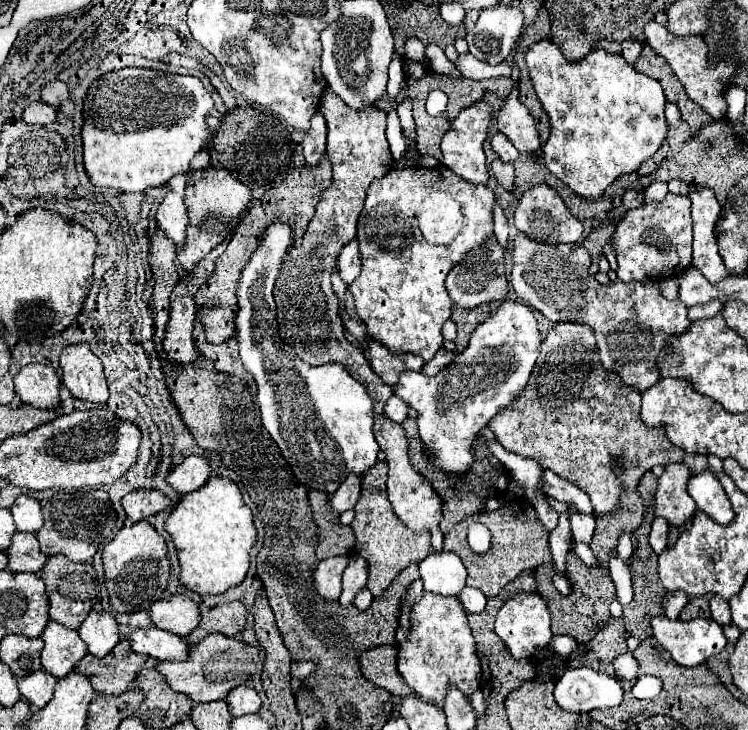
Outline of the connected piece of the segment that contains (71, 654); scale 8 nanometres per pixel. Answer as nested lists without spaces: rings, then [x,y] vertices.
[[[50,620],[42,636],[42,666],[46,672],[62,678],[76,668],[76,662],[88,654],[86,642],[78,636],[76,630],[68,630],[62,624]]]

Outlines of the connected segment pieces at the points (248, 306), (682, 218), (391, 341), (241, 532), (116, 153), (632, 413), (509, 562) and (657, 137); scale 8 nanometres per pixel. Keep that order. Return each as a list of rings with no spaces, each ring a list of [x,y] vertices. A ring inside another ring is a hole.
[[[284,222],[270,224],[262,244],[242,270],[236,292],[240,308],[236,336],[242,364],[254,376],[258,386],[264,428],[270,432],[282,456],[294,470],[294,476],[304,486],[332,494],[346,474],[364,474],[376,462],[378,442],[372,432],[372,400],[366,388],[350,378],[350,372],[342,364],[330,362],[310,366],[280,340],[272,288],[282,258],[290,246],[290,232],[290,226]]]
[[[668,194],[662,202],[644,202],[638,208],[628,210],[610,236],[610,244],[618,260],[616,274],[622,282],[646,282],[652,278],[664,280],[680,276],[692,262],[690,198]]]
[[[410,166],[406,170],[398,170],[392,168],[384,178],[374,180],[368,190],[366,190],[366,200],[364,200],[364,210],[358,218],[358,242],[360,242],[360,252],[362,252],[362,274],[350,284],[350,292],[354,296],[354,304],[358,310],[358,316],[362,318],[362,322],[366,324],[366,332],[378,340],[380,344],[384,344],[392,354],[402,354],[402,352],[410,352],[410,354],[418,354],[422,356],[426,362],[434,358],[434,354],[442,348],[442,324],[450,318],[450,308],[452,308],[452,300],[448,298],[446,290],[444,290],[444,280],[448,270],[452,270],[454,264],[458,264],[472,248],[482,246],[490,236],[492,236],[492,228],[494,228],[494,192],[484,186],[484,184],[472,184],[466,182],[464,178],[460,178],[458,174],[454,174],[450,168],[446,166],[436,166],[436,168],[424,168],[424,166]]]
[[[212,476],[200,490],[184,494],[178,506],[166,520],[166,530],[172,534],[178,548],[178,560],[182,566],[182,584],[190,590],[228,590],[238,586],[250,568],[250,550],[256,544],[256,526],[252,510],[246,506],[244,496],[236,482],[222,476]]]
[[[124,68],[98,78],[84,100],[84,166],[94,186],[108,186],[122,192],[146,192],[154,186],[164,186],[176,174],[190,174],[190,162],[200,152],[210,130],[206,124],[214,100],[200,78],[174,76],[158,70]]]
[[[556,322],[548,330],[544,342],[540,344],[540,356],[534,364],[526,388],[514,398],[510,408],[498,412],[490,420],[488,428],[496,434],[498,442],[506,450],[536,458],[544,468],[556,472],[564,480],[582,488],[590,496],[594,512],[600,512],[600,516],[612,514],[620,504],[620,492],[636,490],[642,474],[656,464],[666,466],[672,462],[684,462],[686,466],[690,466],[694,474],[702,474],[708,470],[706,456],[686,454],[682,448],[670,442],[662,426],[650,428],[642,422],[638,390],[634,386],[626,386],[618,372],[606,370],[602,366],[594,340],[594,330],[578,322]],[[616,460],[624,464],[622,474],[616,474],[616,470],[612,468],[612,462]]]
[[[510,500],[510,502],[504,502],[494,512],[482,512],[482,514],[464,518],[458,526],[454,526],[454,530],[450,530],[450,534],[444,536],[444,550],[454,552],[456,556],[462,558],[468,570],[466,584],[480,588],[490,598],[490,596],[496,596],[516,576],[520,576],[520,572],[534,570],[540,564],[552,562],[552,554],[548,548],[548,534],[550,532],[542,530],[542,524],[536,520],[536,512],[528,500]],[[474,520],[482,522],[492,532],[490,550],[486,554],[476,554],[466,540],[468,528],[470,524],[474,524]]]
[[[538,42],[526,52],[526,64],[550,118],[544,164],[576,194],[598,198],[618,176],[636,172],[666,138],[666,96],[660,82],[636,72],[622,56],[592,50],[580,62],[568,62],[554,42]]]

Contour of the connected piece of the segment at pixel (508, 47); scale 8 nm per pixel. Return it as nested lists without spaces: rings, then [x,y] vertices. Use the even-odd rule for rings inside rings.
[[[500,4],[494,10],[482,10],[474,32],[468,30],[466,34],[470,54],[490,66],[504,62],[514,50],[522,26],[524,14],[518,8]]]

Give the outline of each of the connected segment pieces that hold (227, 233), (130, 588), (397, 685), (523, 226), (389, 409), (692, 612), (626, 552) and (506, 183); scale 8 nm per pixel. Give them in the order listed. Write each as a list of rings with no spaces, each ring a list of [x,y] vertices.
[[[206,168],[192,174],[192,180],[186,186],[184,202],[190,218],[190,224],[186,228],[188,232],[186,244],[190,250],[194,250],[194,256],[206,256],[218,244],[232,238],[240,222],[240,216],[252,202],[252,188],[242,184],[230,170]]]
[[[146,520],[136,522],[132,526],[124,526],[114,536],[114,540],[104,546],[102,562],[110,604],[116,612],[148,610],[156,600],[162,598],[162,592],[166,590],[170,580],[170,558],[166,542]]]
[[[376,646],[360,656],[360,666],[364,678],[390,690],[396,696],[410,694],[410,688],[404,684],[404,678],[398,674],[398,648],[396,646]]]
[[[536,186],[524,192],[514,210],[514,224],[522,234],[542,244],[574,244],[582,236],[582,222],[570,214],[562,198],[550,186]]]
[[[392,396],[392,398],[386,402],[386,406],[384,406],[384,414],[386,414],[390,420],[402,424],[402,422],[406,420],[406,416],[408,416],[408,404],[404,404],[402,400],[398,400],[396,396]]]
[[[702,596],[702,598],[692,598],[684,610],[680,612],[680,620],[694,620],[694,618],[710,618],[710,598]]]
[[[622,534],[620,542],[618,542],[618,556],[624,560],[624,564],[630,568],[630,558],[632,558],[632,542],[630,542],[630,534]]]
[[[496,158],[490,164],[490,170],[492,170],[492,174],[500,186],[504,186],[506,190],[512,190],[512,180],[514,180],[514,166],[512,164],[506,164],[500,158]]]

